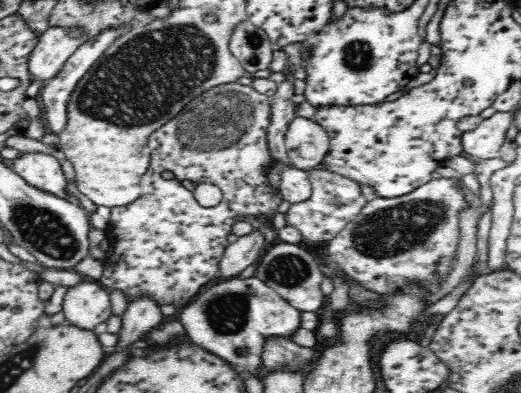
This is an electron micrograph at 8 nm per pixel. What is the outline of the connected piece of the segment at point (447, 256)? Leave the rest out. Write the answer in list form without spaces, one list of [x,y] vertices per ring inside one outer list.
[[[437,178],[415,188],[407,196],[398,198],[375,198],[367,201],[361,213],[345,228],[329,240],[327,254],[346,278],[362,288],[383,294],[404,287],[410,280],[419,279],[423,285],[436,284],[447,276],[455,262],[459,244],[459,212],[468,207],[463,195],[455,189],[455,178]]]

